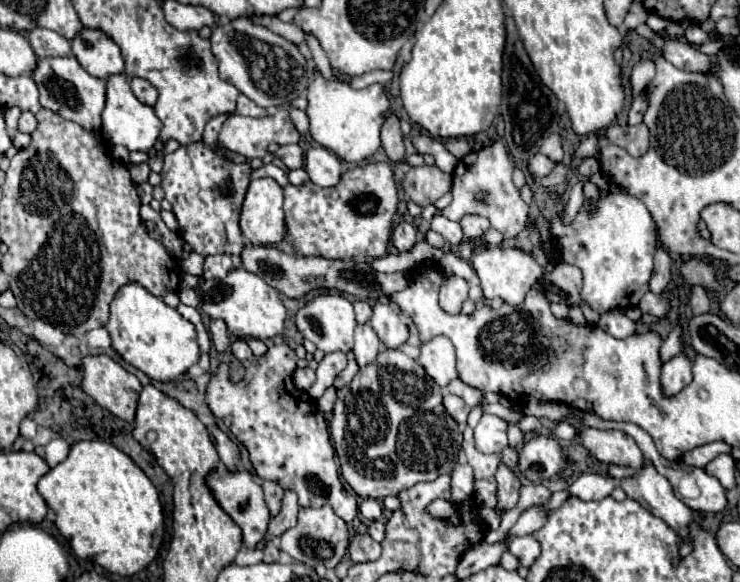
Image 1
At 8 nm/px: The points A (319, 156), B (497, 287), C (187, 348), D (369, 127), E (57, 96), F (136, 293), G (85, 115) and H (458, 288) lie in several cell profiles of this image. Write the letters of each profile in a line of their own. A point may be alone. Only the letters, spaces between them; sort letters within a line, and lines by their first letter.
A
B
C F
D
E G
H

